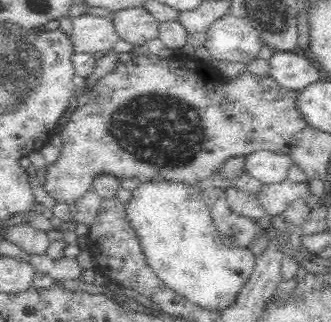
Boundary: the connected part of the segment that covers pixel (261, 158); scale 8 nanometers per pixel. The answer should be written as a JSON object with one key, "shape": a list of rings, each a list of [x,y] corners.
{"shape":[[[256,151],[246,157],[245,169],[263,184],[280,183],[288,177],[288,169],[295,165],[291,153]]]}

